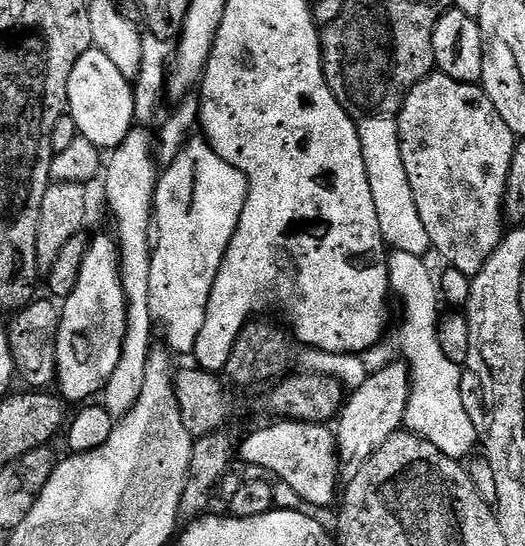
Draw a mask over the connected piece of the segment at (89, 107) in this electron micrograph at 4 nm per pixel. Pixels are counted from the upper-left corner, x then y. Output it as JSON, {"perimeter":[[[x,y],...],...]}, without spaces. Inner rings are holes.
{"perimeter":[[[94,49],[85,52],[73,66],[68,83],[67,110],[77,125],[80,136],[101,149],[114,149],[125,141],[136,122],[134,113],[135,92],[132,84],[105,57],[103,51]]]}

